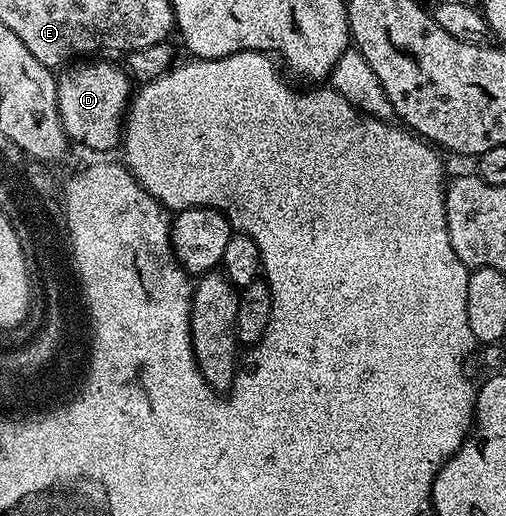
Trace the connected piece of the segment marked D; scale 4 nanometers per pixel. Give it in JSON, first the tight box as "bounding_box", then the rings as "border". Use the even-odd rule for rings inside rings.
{"bounding_box":[56,61,134,151],"border":[[[92,61],[77,62],[72,65],[77,67],[69,66],[63,72],[65,75],[59,76],[56,92],[60,120],[64,126],[64,132],[73,144],[81,143],[92,151],[108,151],[115,143],[117,146],[121,138],[122,124],[134,94],[134,83],[123,66],[115,67],[112,63],[88,62]]]}

